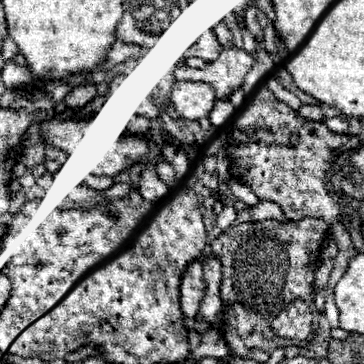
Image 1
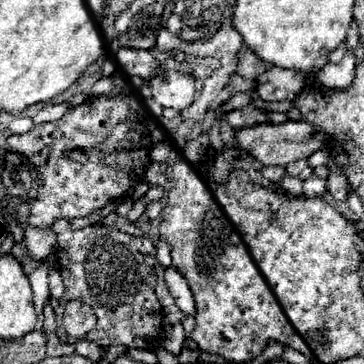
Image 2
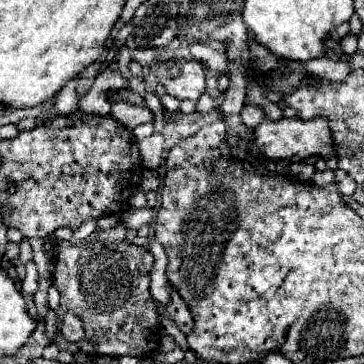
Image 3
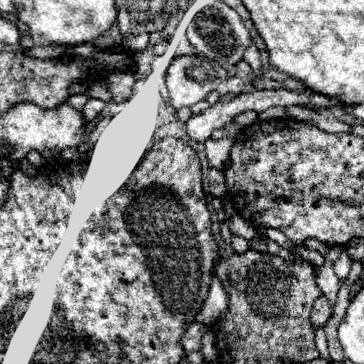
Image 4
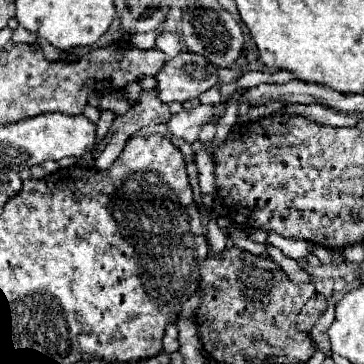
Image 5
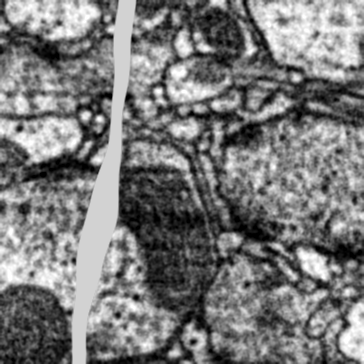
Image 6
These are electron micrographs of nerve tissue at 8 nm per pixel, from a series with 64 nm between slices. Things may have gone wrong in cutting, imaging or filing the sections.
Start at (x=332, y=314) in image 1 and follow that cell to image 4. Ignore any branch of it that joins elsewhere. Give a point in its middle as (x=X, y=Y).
(x=343, y=266)

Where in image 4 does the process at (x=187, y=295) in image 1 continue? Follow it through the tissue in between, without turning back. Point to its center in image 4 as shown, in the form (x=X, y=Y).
(x=191, y=342)

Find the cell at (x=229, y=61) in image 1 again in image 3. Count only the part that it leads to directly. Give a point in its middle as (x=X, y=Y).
(x=148, y=57)

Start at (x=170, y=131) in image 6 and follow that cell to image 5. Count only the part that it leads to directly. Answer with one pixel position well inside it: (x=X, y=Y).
(x=186, y=125)

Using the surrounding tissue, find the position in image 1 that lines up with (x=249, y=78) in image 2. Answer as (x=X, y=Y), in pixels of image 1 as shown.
(x=105, y=71)

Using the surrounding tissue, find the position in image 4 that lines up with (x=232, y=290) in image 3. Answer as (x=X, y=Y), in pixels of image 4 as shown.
(x=143, y=298)

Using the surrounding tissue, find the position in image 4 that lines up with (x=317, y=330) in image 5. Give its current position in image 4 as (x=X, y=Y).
(x=327, y=336)

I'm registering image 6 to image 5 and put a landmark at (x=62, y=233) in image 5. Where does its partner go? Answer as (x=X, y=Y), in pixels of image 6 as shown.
(x=50, y=232)

